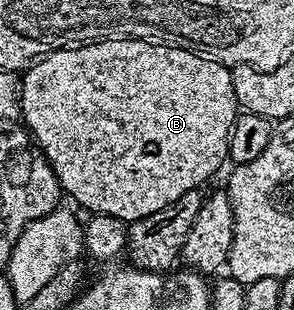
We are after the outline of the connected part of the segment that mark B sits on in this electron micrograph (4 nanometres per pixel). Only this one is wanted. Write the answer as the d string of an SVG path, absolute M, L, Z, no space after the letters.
M130 38L126 40L97 40L94 44L80 44L74 48L62 48L56 52L50 52L47 56L40 56L30 68L22 73L17 108L21 113L21 116L23 112L24 121L22 120L22 123L25 125L30 139L37 145L44 158L50 162L53 174L57 174L60 189L62 189L66 195L68 192L81 207L88 208L88 213L101 216L112 216L113 218L117 218L124 222L130 222L137 218L145 218L149 214L157 214L157 210L169 206L169 202L177 202L177 198L181 198L181 194L185 194L189 190L203 186L203 183L222 166L223 160L225 164L225 161L228 159L227 143L231 137L231 127L235 125L235 118L237 115L237 105L235 103L235 95L233 94L233 78L231 77L231 68L228 67L228 65L220 64L219 61L212 60L209 56L191 52L188 48L174 48L171 44L157 44L149 40L132 40Z

